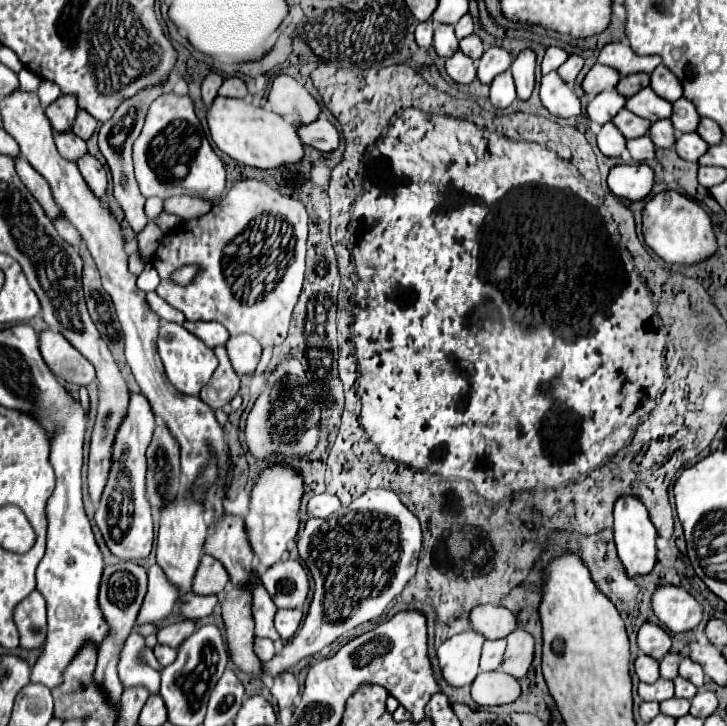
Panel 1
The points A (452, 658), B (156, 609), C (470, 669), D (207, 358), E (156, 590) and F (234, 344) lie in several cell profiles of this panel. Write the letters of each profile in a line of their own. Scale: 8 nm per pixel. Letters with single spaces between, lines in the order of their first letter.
A C
B E
D
F

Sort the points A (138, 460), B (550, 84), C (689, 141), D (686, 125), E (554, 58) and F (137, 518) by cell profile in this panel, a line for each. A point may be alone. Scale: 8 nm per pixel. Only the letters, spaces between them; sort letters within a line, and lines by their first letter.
A F
B
C
D
E

